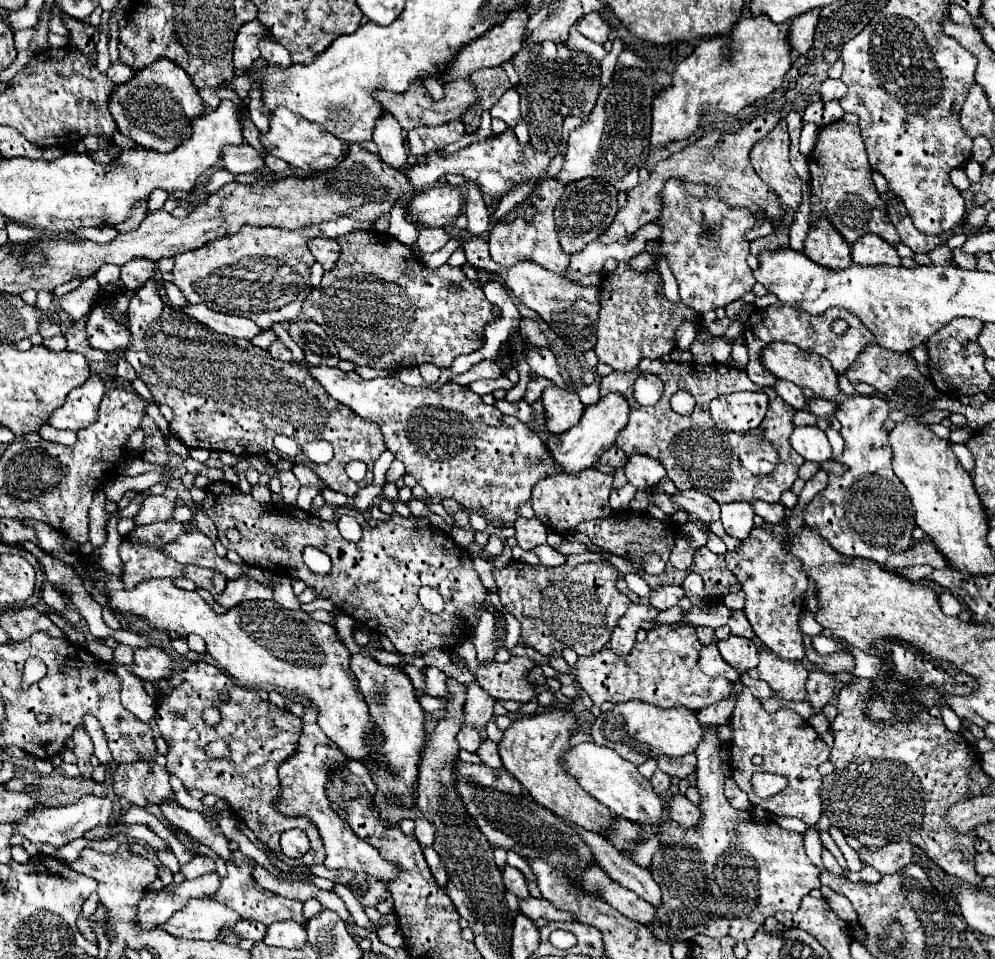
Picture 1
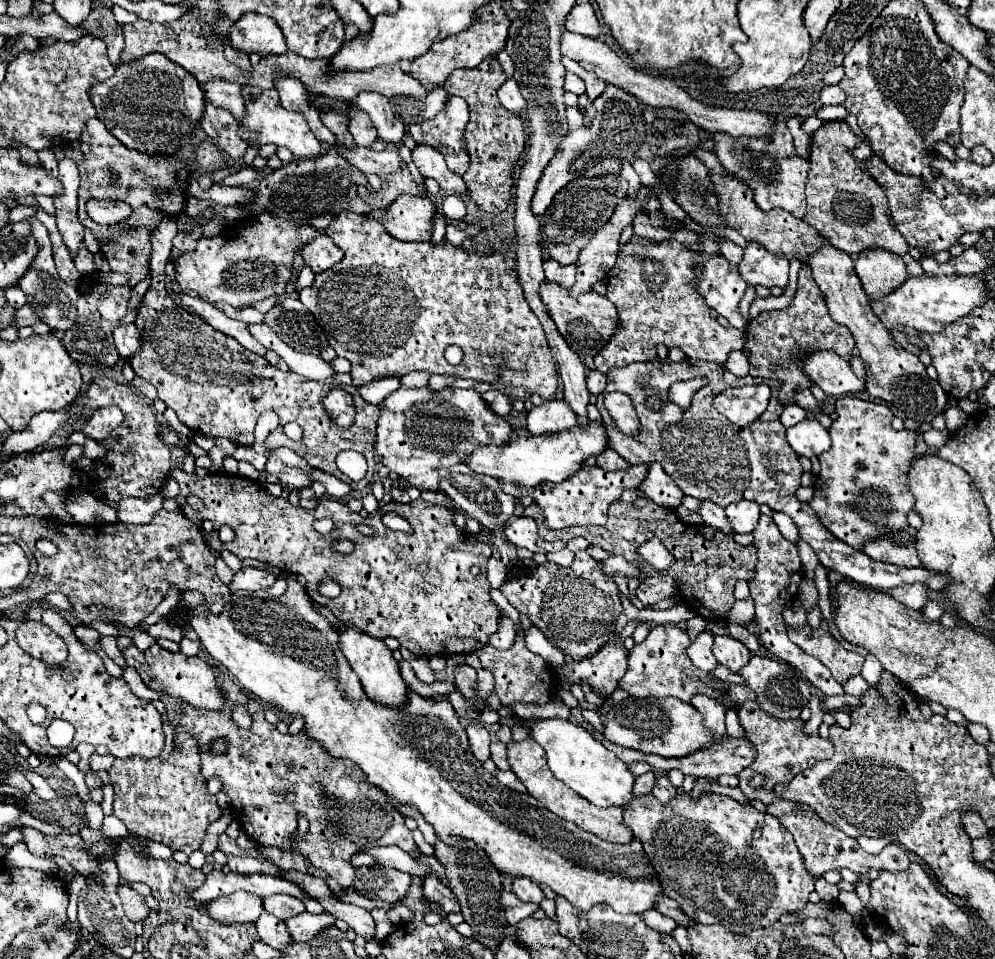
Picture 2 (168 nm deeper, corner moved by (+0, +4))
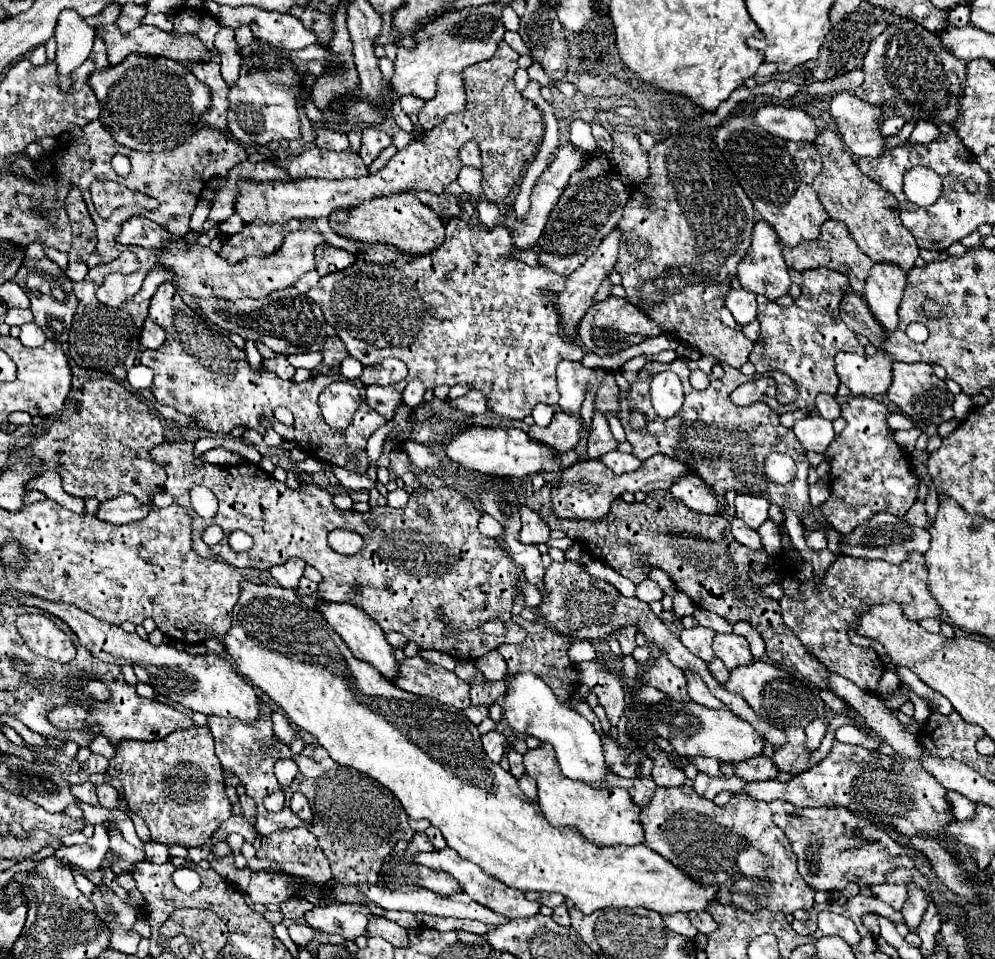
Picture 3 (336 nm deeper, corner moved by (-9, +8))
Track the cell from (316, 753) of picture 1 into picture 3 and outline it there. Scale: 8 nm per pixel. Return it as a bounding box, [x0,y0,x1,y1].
[414,847,540,919]

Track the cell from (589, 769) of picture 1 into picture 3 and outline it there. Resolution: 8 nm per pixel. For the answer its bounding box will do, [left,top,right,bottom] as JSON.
[502,671,606,785]

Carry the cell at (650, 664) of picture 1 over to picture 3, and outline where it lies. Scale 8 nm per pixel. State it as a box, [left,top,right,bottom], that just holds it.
[642,653,690,701]

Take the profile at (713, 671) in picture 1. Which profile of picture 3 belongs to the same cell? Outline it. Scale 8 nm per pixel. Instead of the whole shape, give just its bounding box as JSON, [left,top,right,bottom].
[680,625,714,663]

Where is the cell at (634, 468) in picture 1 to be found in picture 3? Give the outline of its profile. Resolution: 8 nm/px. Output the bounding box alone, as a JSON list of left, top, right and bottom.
[670,475,728,515]

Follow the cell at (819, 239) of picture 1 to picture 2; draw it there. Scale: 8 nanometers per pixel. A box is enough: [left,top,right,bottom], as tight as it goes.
[807,241,947,423]

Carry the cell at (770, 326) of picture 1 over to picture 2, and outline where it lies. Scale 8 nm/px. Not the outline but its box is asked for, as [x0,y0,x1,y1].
[743,263,855,405]

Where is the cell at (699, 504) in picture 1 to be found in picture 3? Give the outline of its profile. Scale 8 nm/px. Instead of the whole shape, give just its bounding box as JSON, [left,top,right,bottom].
[730,517,762,549]

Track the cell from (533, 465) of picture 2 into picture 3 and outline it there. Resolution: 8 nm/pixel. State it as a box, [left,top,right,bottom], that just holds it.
[442,425,560,479]

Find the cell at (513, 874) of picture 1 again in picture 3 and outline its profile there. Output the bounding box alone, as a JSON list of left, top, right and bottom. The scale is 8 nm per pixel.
[526,893,564,907]

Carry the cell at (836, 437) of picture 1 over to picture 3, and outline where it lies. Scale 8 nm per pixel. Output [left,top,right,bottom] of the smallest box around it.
[816,393,840,421]

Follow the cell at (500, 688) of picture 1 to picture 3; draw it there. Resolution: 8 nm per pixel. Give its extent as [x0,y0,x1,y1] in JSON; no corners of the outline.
[498,621,580,701]

